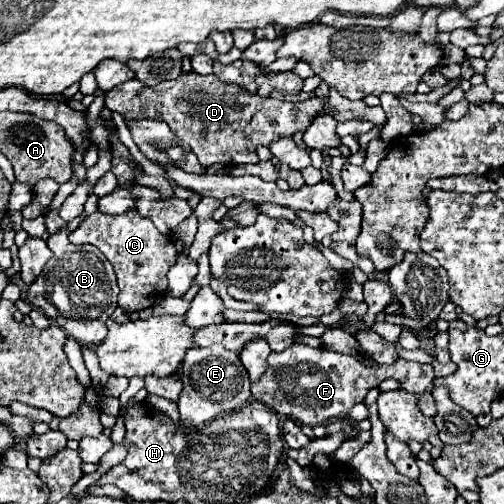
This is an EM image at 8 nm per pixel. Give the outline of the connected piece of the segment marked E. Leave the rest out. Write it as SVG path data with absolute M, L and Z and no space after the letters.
M213 344L209 348L191 348L185 354L185 364L183 364L183 392L179 398L179 414L183 422L193 424L195 428L201 428L203 424L209 424L221 414L233 412L243 408L249 398L249 386L251 380L245 372L245 366L237 358L237 354L221 348L219 344Z

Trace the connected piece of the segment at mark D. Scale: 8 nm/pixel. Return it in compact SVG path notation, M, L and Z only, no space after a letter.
M183 72L179 78L165 80L153 88L139 80L129 80L105 94L105 106L111 112L119 112L125 120L153 118L167 122L169 128L191 146L203 166L215 162L227 166L257 164L259 158L255 148L269 146L297 130L305 130L311 124L311 118L323 112L323 102L319 98L303 102L283 102L274 98L261 100L256 94L247 94L237 84L221 82L215 74L201 76L197 72Z

